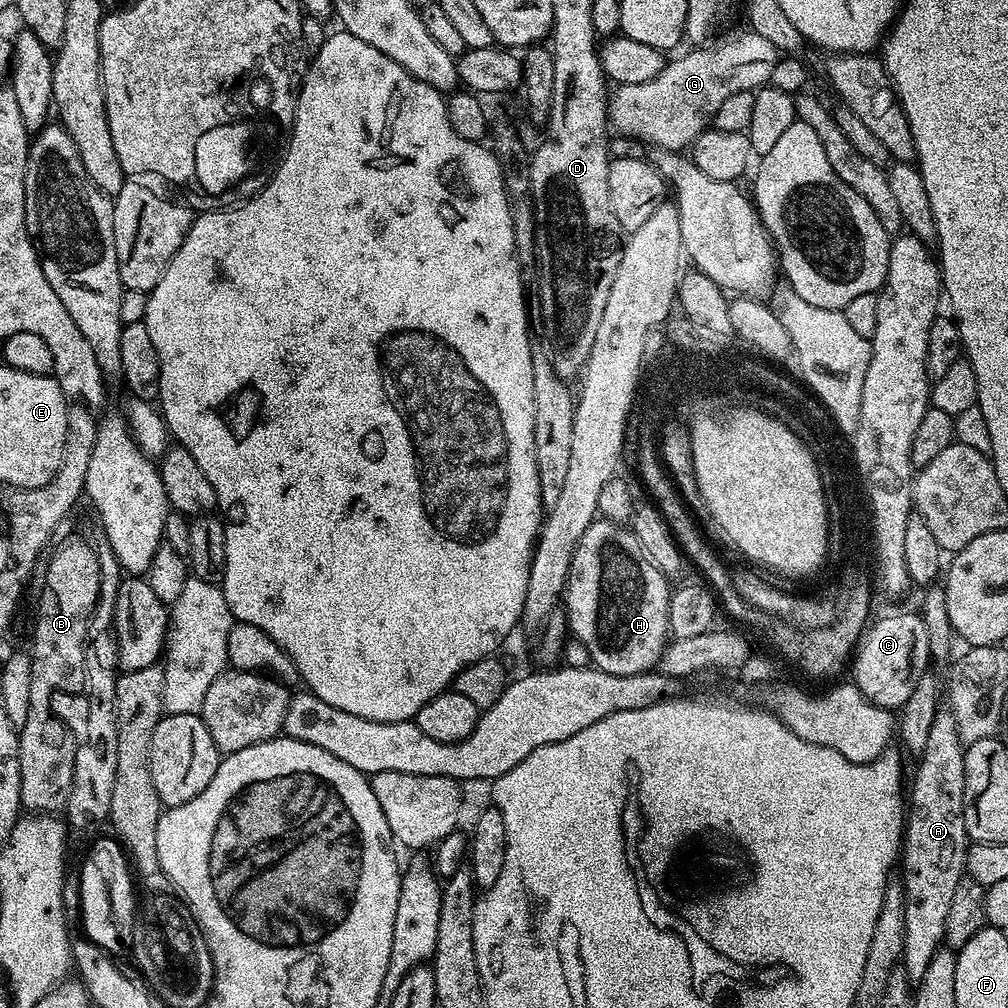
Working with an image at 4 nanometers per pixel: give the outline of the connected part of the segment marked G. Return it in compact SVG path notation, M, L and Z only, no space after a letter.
M744 30L741 36L732 36L713 48L696 46L685 54L681 60L669 59L664 68L650 82L619 85L611 93L608 102L608 118L611 127L619 135L632 136L643 141L645 145L657 144L664 152L679 153L680 148L687 149L698 138L698 134L709 127L712 115L730 98L730 94L756 92L771 81L774 68L782 59L782 53L767 38L761 38L751 30Z

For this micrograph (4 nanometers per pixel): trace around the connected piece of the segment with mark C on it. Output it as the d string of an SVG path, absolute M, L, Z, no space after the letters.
M896 612L881 620L873 619L864 629L850 661L850 680L874 706L898 710L910 698L918 678L929 671L930 661L930 637L921 613Z

